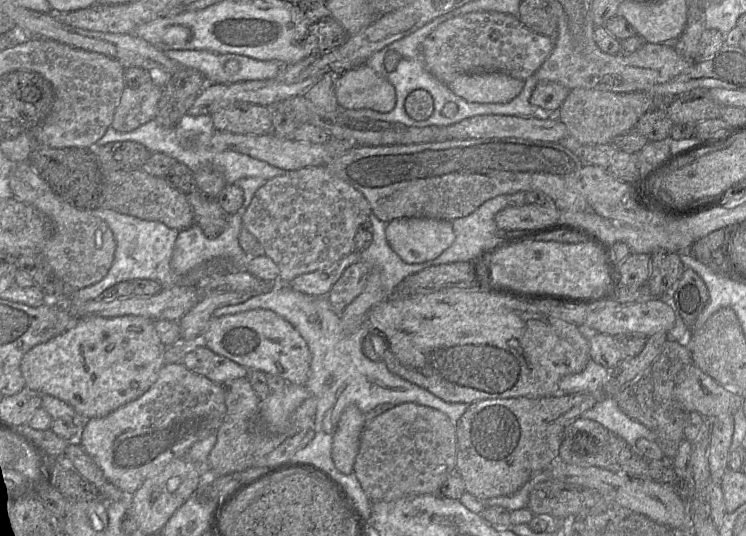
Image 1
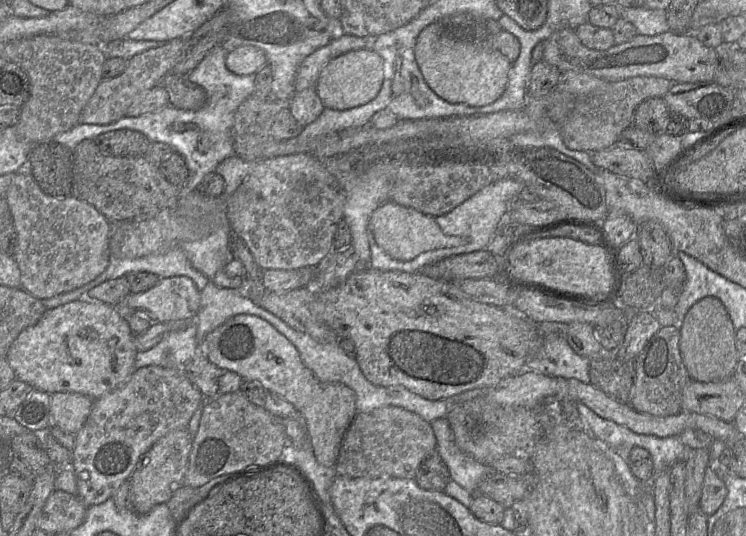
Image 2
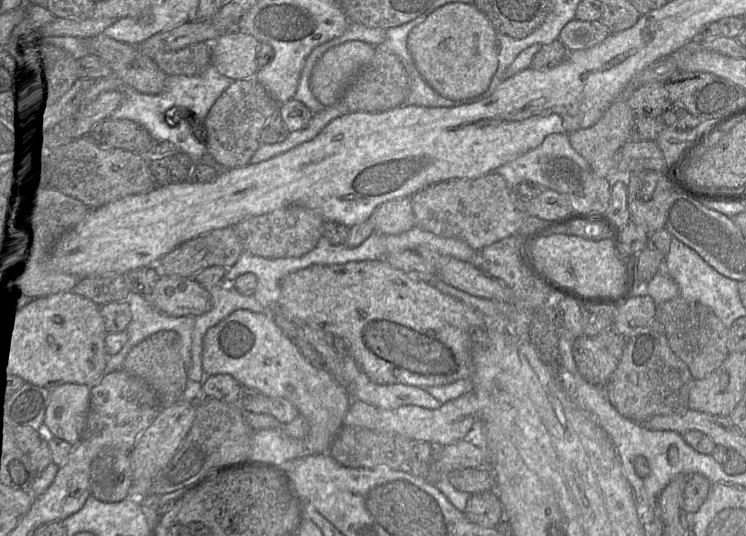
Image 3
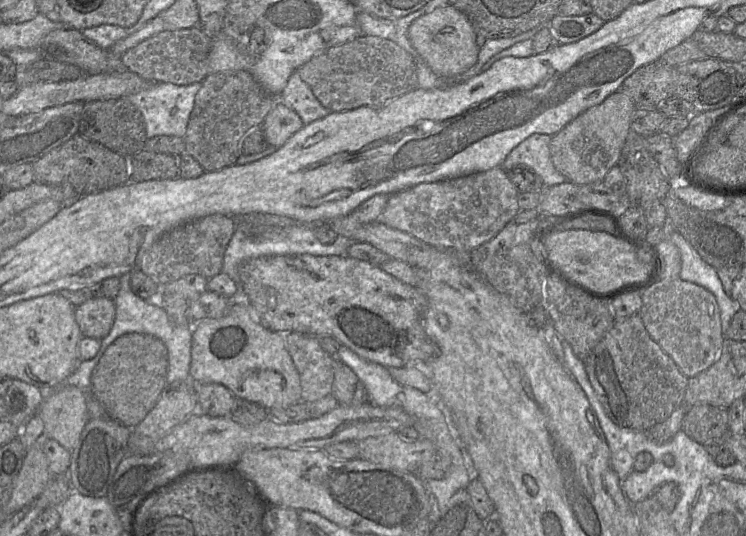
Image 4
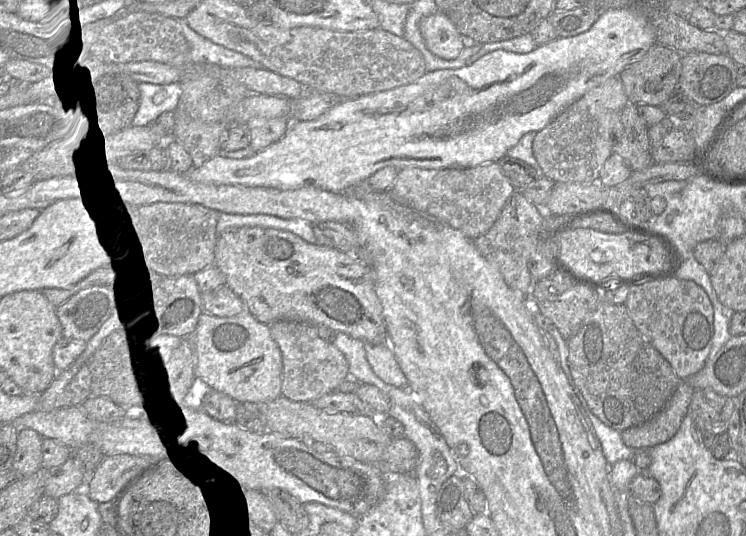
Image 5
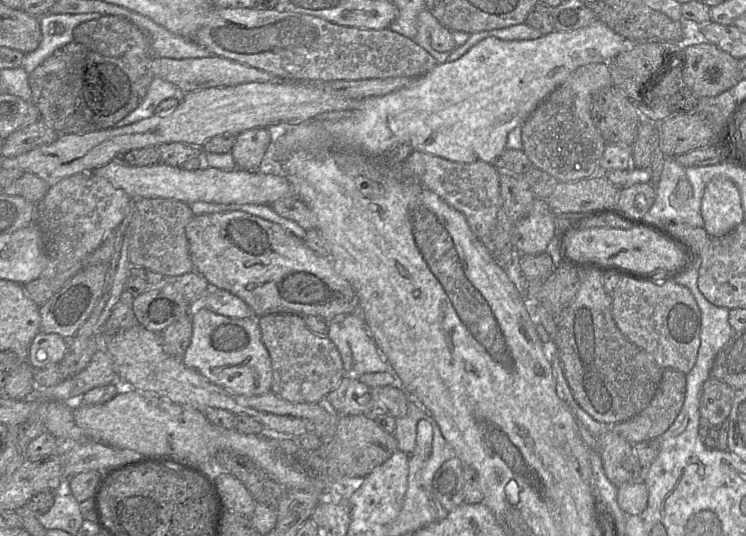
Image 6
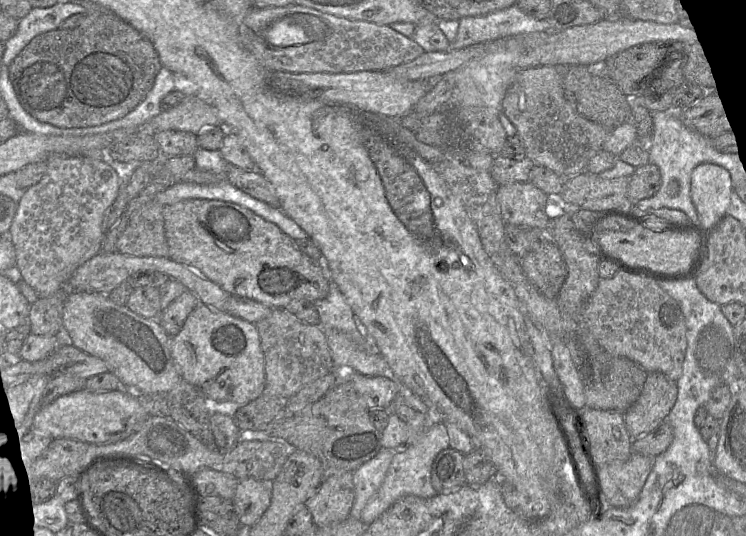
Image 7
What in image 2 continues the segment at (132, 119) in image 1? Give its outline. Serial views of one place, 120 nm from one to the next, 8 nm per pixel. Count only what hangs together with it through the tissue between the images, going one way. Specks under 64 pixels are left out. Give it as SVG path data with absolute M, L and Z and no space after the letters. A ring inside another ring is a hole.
M173 39L128 59L126 70L110 80L102 80L80 114L80 124L107 125L126 117L133 98L140 92L159 86L185 49L185 39Z

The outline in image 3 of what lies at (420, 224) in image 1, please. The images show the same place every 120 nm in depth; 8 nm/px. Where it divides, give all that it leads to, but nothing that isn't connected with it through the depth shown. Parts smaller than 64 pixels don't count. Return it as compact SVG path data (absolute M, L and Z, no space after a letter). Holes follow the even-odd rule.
M405 197L384 202L370 217L374 219L374 231L385 235L400 235L415 227L412 203Z

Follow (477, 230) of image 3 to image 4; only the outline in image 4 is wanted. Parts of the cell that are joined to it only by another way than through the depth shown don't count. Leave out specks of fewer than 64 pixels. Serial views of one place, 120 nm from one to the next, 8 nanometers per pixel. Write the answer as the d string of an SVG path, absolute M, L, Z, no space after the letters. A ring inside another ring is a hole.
M501 167L421 183L389 196L378 221L440 249L469 253L494 238L520 211L518 191Z

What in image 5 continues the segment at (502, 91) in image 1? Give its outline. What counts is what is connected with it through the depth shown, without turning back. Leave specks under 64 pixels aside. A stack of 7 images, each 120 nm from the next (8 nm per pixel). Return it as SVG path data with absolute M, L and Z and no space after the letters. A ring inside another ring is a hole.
M441 12L423 19L420 30L427 48L442 59L453 60L464 49L456 26Z

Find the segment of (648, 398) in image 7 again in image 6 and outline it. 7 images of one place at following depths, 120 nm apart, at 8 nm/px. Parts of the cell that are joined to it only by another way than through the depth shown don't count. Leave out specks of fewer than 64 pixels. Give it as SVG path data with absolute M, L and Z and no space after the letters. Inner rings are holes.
M663 368L662 378L649 405L633 418L612 426L612 431L634 445L660 437L673 424L685 399L686 375L674 368Z

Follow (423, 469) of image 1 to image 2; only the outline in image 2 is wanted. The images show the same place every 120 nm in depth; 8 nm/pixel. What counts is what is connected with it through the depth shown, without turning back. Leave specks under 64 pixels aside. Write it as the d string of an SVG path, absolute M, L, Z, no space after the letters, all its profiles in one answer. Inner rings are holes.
M395 406L358 412L344 435L335 469L350 478L415 479L419 465L436 446L431 423L417 414Z

